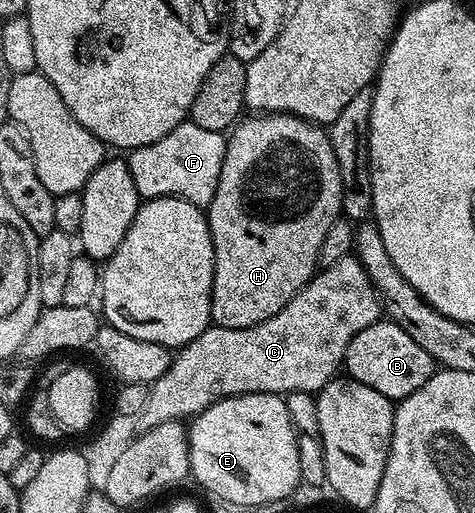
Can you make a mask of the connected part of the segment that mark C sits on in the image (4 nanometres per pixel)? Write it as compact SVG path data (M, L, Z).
M356 255L339 258L335 266L322 267L267 322L246 328L210 326L199 338L176 349L167 374L149 385L147 402L135 418L136 427L144 430L163 426L163 422L184 421L216 400L245 392L276 396L287 392L316 394L342 371L351 338L382 316L381 298Z

